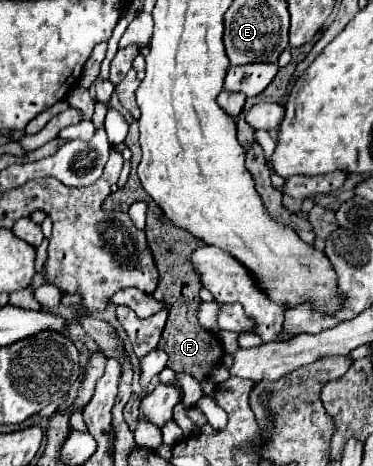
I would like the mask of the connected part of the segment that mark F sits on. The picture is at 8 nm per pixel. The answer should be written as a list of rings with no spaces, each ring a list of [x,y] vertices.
[[[128,184],[124,188],[120,188],[118,192],[110,194],[104,204],[102,210],[122,210],[128,212],[130,204],[134,200],[144,200],[148,204],[148,212],[146,212],[146,240],[148,246],[152,250],[156,268],[160,272],[160,284],[154,292],[154,298],[160,302],[168,304],[168,322],[166,328],[162,332],[162,338],[158,342],[158,350],[164,350],[168,354],[168,368],[172,368],[174,372],[184,372],[190,374],[194,380],[202,380],[206,376],[210,376],[212,364],[220,364],[224,348],[220,344],[220,338],[206,328],[202,328],[198,324],[198,306],[200,306],[200,278],[198,274],[192,270],[188,256],[192,254],[192,250],[198,248],[198,244],[202,246],[204,242],[200,242],[198,238],[194,238],[192,234],[188,234],[186,230],[180,230],[176,226],[172,226],[164,216],[162,210],[154,204],[154,200],[140,188],[140,184]]]

